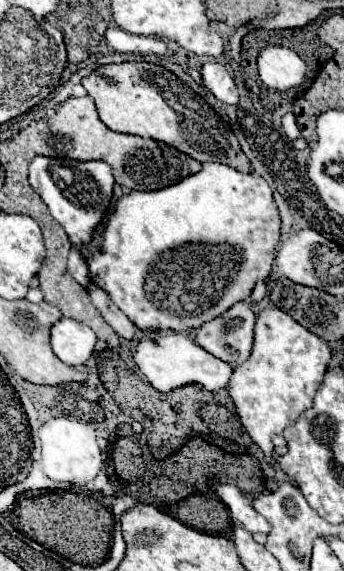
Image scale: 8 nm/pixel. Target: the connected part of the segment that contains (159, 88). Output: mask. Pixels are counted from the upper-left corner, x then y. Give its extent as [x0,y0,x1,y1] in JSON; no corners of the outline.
[83,62,251,172]

